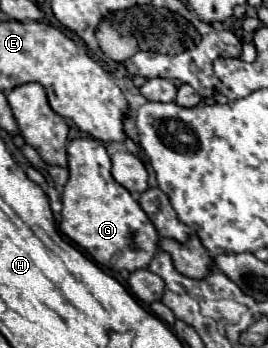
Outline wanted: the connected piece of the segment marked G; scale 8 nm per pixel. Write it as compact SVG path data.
M91 137L73 139L67 147L69 181L61 195L63 219L59 229L99 265L115 271L145 269L159 251L159 233L141 205L111 177L111 159L101 141Z

